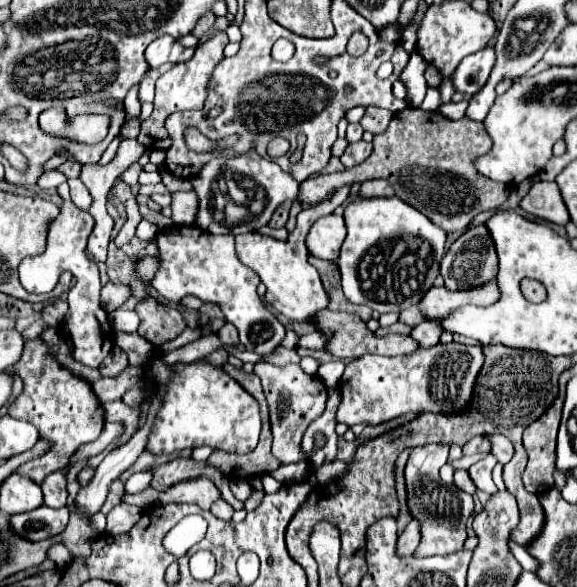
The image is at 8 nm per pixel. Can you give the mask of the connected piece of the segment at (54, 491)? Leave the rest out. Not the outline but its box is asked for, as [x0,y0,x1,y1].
[42,472,66,508]

